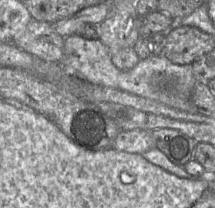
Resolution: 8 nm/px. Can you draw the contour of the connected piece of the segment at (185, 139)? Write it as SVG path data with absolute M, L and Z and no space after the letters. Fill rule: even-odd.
M160 128L152 131L152 135L156 147L174 164L184 166L193 158L198 142L179 130Z

